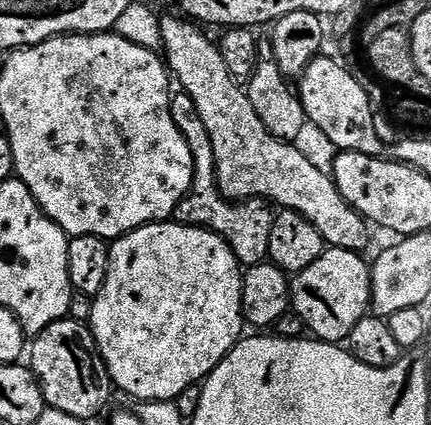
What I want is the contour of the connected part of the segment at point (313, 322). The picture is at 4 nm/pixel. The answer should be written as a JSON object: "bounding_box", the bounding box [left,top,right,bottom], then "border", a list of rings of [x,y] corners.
{"bounding_box":[290,250,371,344],"border":[[[323,250],[320,260],[308,264],[304,272],[290,278],[290,305],[293,313],[298,313],[298,318],[307,326],[309,333],[319,342],[333,342],[342,344],[349,339],[352,328],[360,324],[360,320],[367,317],[371,309],[370,301],[370,267],[369,261],[362,259],[363,255],[357,250]]]}

